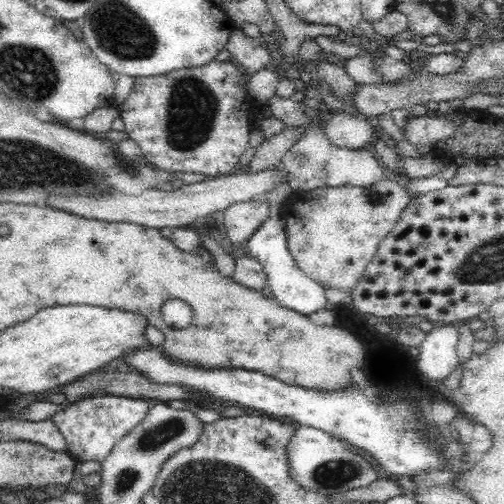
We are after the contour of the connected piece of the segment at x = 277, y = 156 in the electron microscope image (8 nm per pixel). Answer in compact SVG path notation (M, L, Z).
M284 128L279 134L266 138L255 150L253 159L247 166L249 169L247 172L256 174L280 164L288 150L302 138L302 134L304 134L302 130Z

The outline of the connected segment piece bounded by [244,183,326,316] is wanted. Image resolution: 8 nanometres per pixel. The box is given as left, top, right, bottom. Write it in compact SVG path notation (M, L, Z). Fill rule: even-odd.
M279 183L272 192L267 192L263 197L269 204L269 216L259 228L249 236L244 246L248 246L250 256L262 264L266 273L267 286L270 286L274 298L284 308L296 311L300 315L308 316L321 308L326 309L326 295L324 287L319 282L306 276L305 272L295 263L294 257L288 250L286 243L286 227L282 222L281 204L293 193L289 183Z

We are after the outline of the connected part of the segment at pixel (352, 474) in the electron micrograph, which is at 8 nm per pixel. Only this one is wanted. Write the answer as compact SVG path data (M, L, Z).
M297 426L296 434L288 446L288 457L290 473L298 483L306 489L318 489L330 496L368 486L378 478L378 470L372 466L368 453L360 450L352 452L328 432L310 426Z

